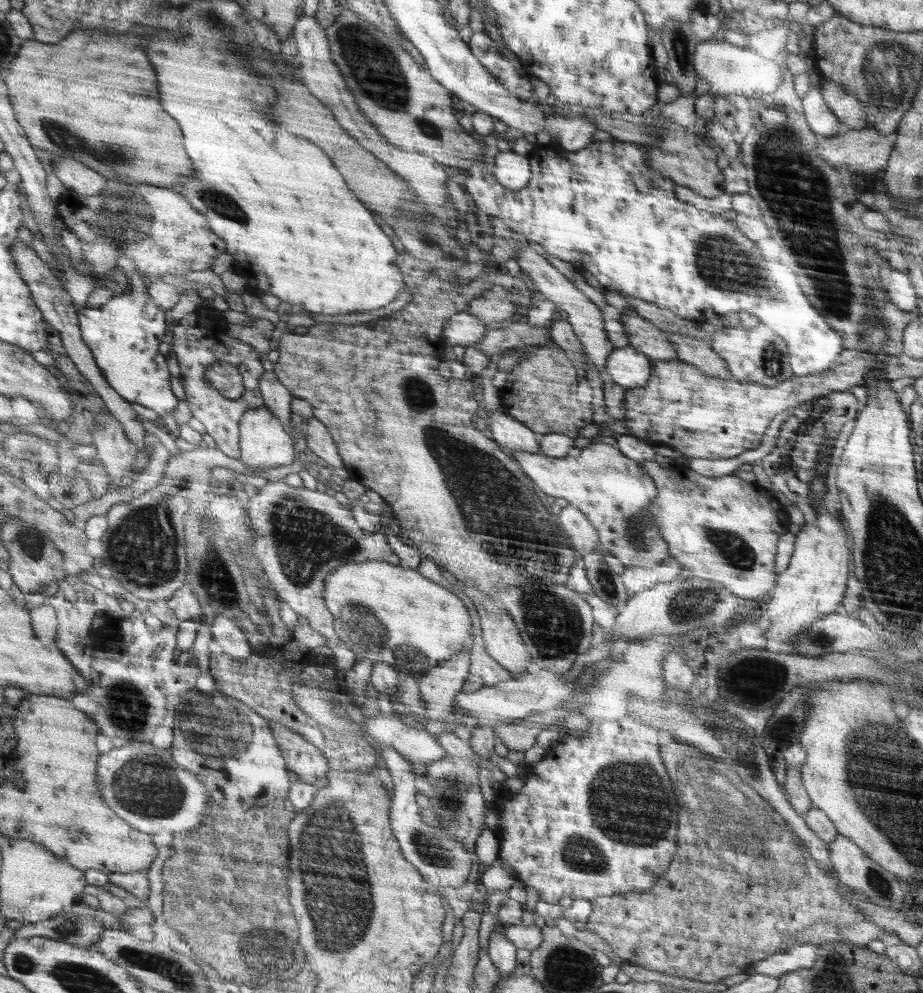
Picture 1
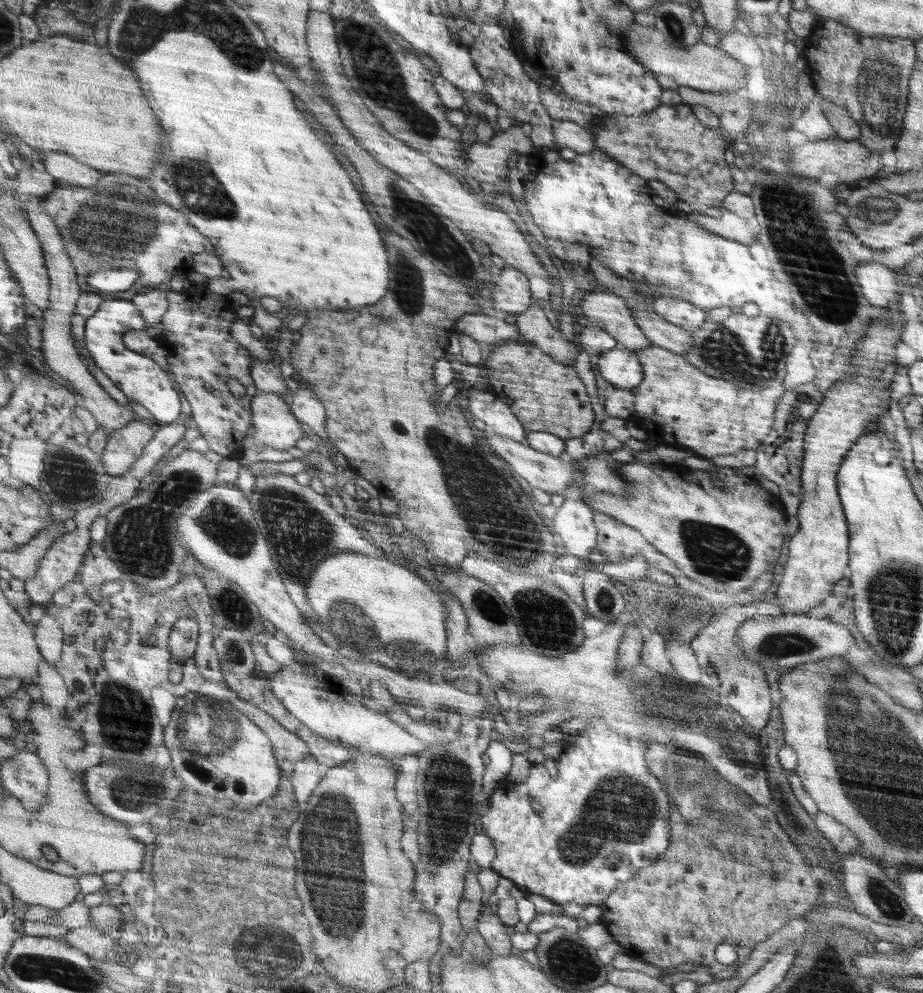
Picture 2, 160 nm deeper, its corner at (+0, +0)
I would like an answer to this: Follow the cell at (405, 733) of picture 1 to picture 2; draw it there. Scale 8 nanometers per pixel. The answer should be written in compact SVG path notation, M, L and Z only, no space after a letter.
M295 661L294 664L281 668L274 676L270 678L270 686L274 686L274 694L278 694L278 698L282 698L282 703L285 706L290 706L291 714L298 714L297 718L305 723L305 726L310 728L310 731L316 732L320 737L325 737L330 742L336 745L351 747L353 750L358 750L360 755L372 754L377 756L398 758L402 755L410 753L419 754L424 749L427 750L428 744L425 741L420 741L412 736L404 728L392 722L387 715L378 714L370 708L363 706L358 696L350 693L348 688L344 688L337 679L329 676L315 668L310 663L302 663Z

